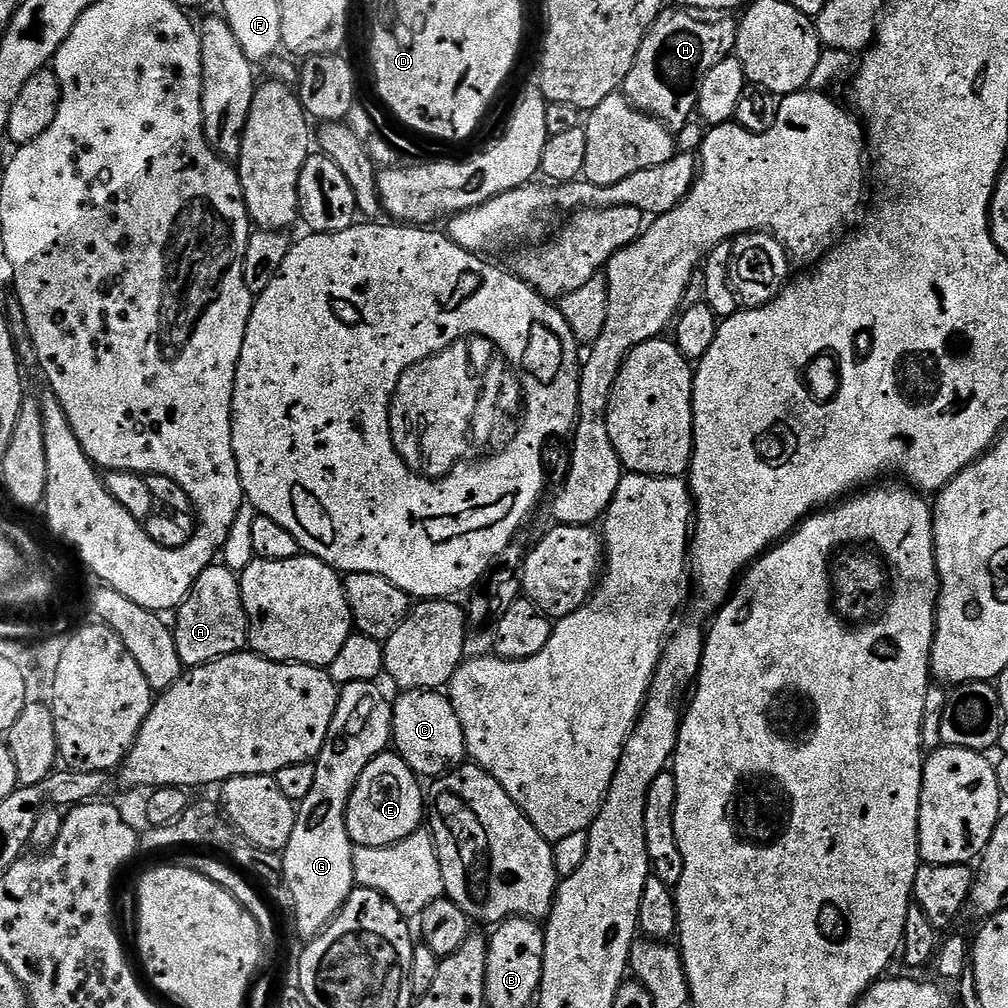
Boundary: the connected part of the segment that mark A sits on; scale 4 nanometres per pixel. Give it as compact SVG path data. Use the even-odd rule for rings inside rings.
M213 562L194 582L188 597L175 613L176 645L181 665L189 669L209 664L223 656L245 651L248 642L248 615L240 593L240 578L223 563Z

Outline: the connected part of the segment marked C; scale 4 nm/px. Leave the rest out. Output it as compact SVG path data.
M404 690L399 695L392 704L392 744L417 777L439 778L465 763L466 742L462 734L462 722L458 722L458 714L454 714L454 706L447 695L440 690Z

